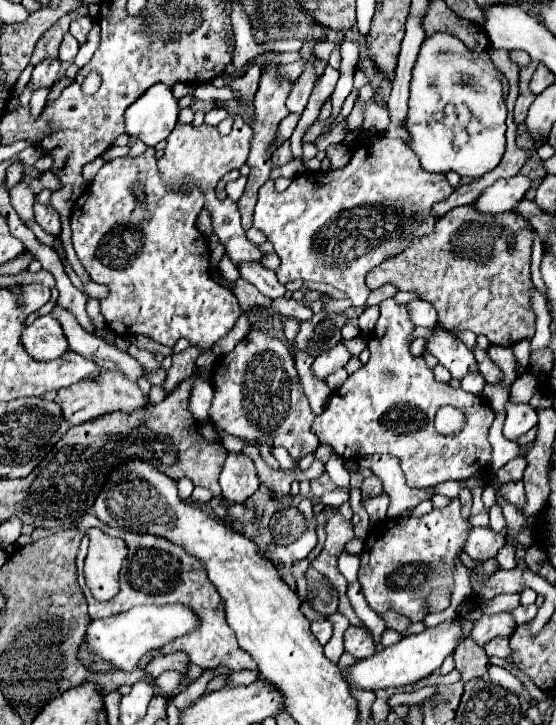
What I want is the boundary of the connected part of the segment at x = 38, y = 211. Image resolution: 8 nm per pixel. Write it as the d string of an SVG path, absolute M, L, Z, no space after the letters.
M35 202L35 204L33 204L33 212L35 212L35 222L37 222L47 234L59 236L59 232L61 232L61 222L59 222L59 214L57 214L53 208Z

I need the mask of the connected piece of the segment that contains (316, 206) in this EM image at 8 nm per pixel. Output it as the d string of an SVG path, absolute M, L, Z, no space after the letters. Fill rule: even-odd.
M369 134L361 136L359 146L355 148L351 162L345 168L315 172L303 178L299 176L285 192L277 192L273 188L273 180L267 180L259 190L253 226L265 232L269 242L273 242L277 256L281 258L281 266L277 270L281 284L297 278L333 284L337 290L345 292L347 298L351 298L353 306L365 306L365 300L371 292L365 284L367 272L387 256L403 252L407 242L413 238L431 232L431 226L435 226L431 208L451 192L453 186L447 182L447 178L443 174L425 172L415 152L411 152L411 148L403 148L403 142L381 134Z

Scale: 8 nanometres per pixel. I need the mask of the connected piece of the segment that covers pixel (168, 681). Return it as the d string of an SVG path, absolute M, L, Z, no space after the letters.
M169 670L157 677L157 685L163 694L168 694L178 686L181 678L181 673L174 670Z

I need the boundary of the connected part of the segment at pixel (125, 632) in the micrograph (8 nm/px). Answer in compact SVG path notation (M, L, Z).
M183 604L135 606L117 616L91 620L85 632L85 644L97 658L111 662L115 668L131 672L137 668L137 662L143 654L147 654L149 650L161 648L165 642L173 638L185 636L187 632L191 632L191 628L197 628L197 620L195 620L195 614Z

